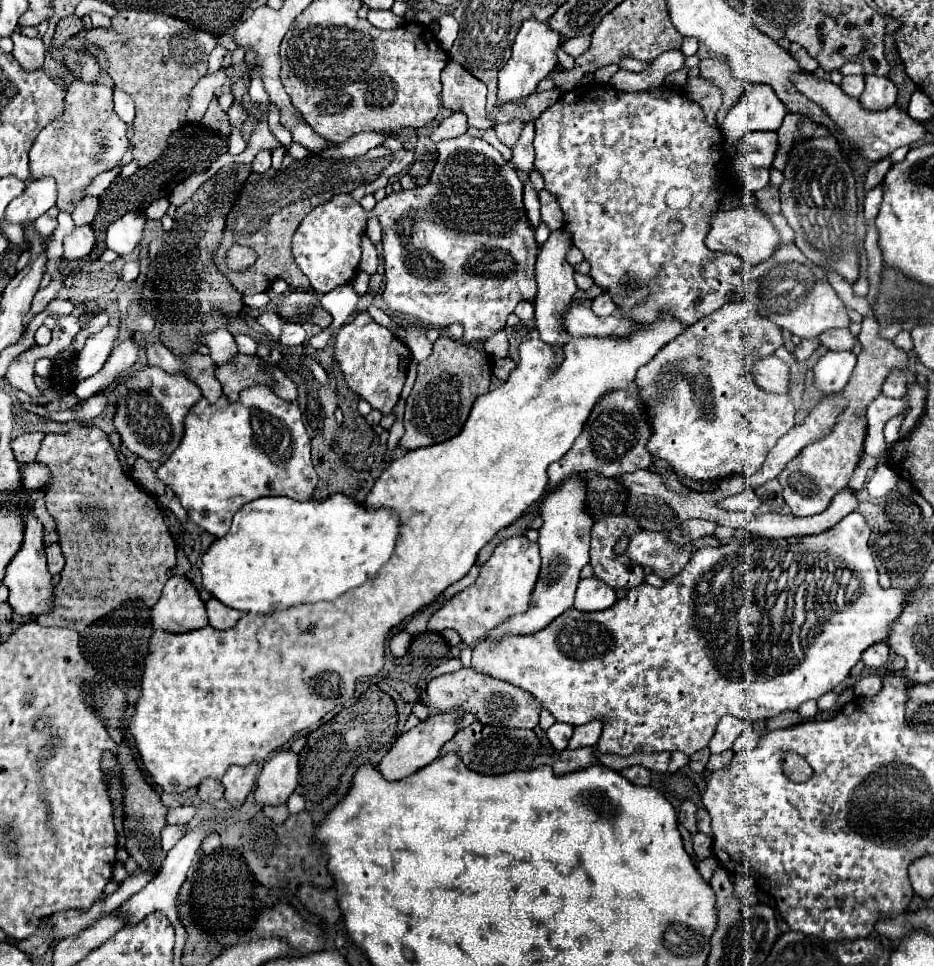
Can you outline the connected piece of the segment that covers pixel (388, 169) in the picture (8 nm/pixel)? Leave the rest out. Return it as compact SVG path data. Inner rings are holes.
M384 146L372 148L368 154L358 158L324 158L320 154L308 154L304 160L296 160L290 154L284 156L280 170L268 168L264 174L252 172L242 186L234 208L226 214L226 232L220 240L220 246L214 252L214 266L232 282L232 286L240 294L258 294L266 292L272 282L286 280L292 288L304 290L310 288L308 278L304 272L292 262L290 252L290 240L292 232L300 226L304 216L312 212L316 206L328 202L328 198L334 198L336 194L350 194L358 186L372 182L376 176L398 176L402 170L406 170L412 162L410 150L392 152ZM234 244L250 246L258 254L258 262L244 270L244 272L232 272L222 264L222 258L226 250Z

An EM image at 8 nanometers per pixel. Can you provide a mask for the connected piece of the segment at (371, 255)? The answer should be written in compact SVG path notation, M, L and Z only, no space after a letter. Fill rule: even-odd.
M366 228L362 230L362 260L360 260L360 270L366 274L374 274L378 266L378 252L372 240L366 236Z

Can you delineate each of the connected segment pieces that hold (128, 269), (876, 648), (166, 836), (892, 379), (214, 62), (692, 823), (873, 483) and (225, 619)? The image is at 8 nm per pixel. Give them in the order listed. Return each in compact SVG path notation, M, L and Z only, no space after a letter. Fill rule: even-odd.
M130 260L124 264L122 268L122 280L130 282L130 280L136 280L140 274L140 260Z
M886 642L874 644L874 646L870 646L868 650L864 650L864 654L862 654L864 664L866 664L868 668L874 668L874 670L882 668L882 666L888 662L888 658L890 658L890 646L888 646Z
M166 826L162 830L162 848L164 852L168 852L184 834L184 826Z
M894 370L884 386L882 386L882 394L888 396L888 398L902 398L906 394L906 374L904 370Z
M218 44L216 50L210 54L210 62L208 62L208 74L216 74L222 68L222 58L224 58L226 50Z
M682 802L680 812L678 812L678 820L690 834L698 832L696 830L696 806L694 806L694 802Z
M880 464L874 470L872 478L868 480L866 490L868 490L870 496L886 496L894 488L896 482L898 482L898 476L894 474L894 470L890 466L886 466L886 464Z
M212 598L208 604L206 604L206 610L208 610L208 620L210 620L210 626L214 630L228 630L232 628L232 624L240 618L240 612L234 610L234 608L228 608L224 606L220 600Z

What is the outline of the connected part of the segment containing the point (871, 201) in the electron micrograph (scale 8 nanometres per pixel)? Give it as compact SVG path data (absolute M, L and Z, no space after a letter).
M880 182L880 186L876 186L872 192L866 194L866 202L864 202L864 218L866 218L866 222L876 218L880 202L882 202L882 190L884 190L884 184Z

